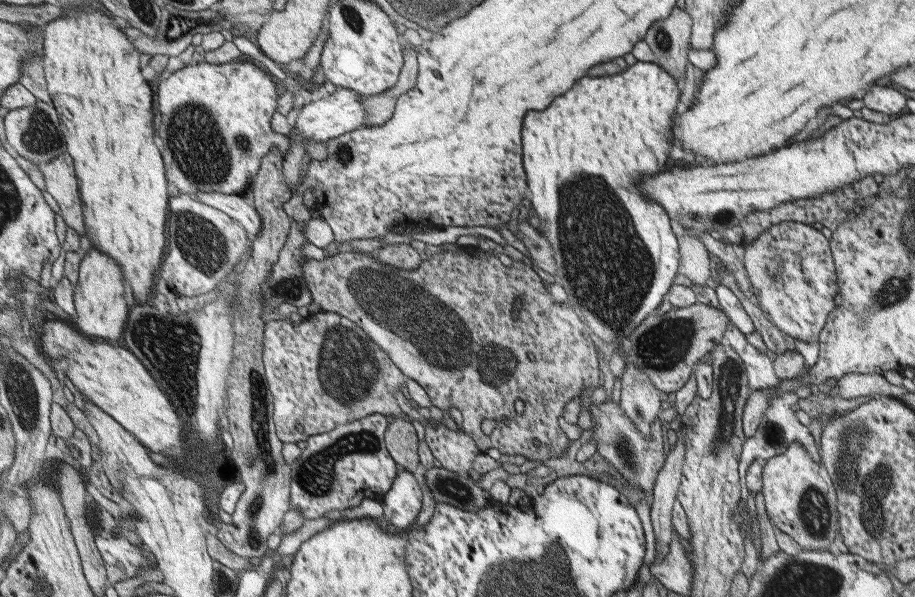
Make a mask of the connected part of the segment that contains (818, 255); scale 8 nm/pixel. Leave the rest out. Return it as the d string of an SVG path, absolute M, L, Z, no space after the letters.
M778 221L752 244L745 247L743 264L750 277L759 308L776 325L776 328L795 340L797 338L802 342L818 343L821 331L829 323L832 312L836 311L834 296L840 294L840 288L836 286L838 276L836 276L835 257L831 251L830 240L824 237L822 231L818 231L810 224L802 224L800 221Z

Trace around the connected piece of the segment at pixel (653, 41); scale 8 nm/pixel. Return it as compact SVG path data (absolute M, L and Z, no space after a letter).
M676 7L668 16L656 22L656 28L648 32L648 46L658 60L660 68L670 73L677 83L684 84L686 64L691 51L692 18Z

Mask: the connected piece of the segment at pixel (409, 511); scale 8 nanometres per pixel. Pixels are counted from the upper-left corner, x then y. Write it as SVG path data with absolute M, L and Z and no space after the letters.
M410 471L396 474L390 491L384 495L382 508L383 517L370 520L382 522L383 525L394 524L398 530L404 530L414 524L422 508L422 490Z

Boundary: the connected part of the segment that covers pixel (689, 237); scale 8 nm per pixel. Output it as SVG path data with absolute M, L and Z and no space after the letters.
M678 227L680 242L680 272L693 284L706 285L711 281L710 258L703 242L691 229Z

